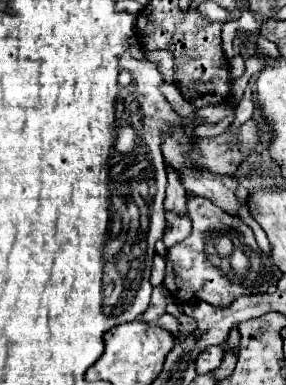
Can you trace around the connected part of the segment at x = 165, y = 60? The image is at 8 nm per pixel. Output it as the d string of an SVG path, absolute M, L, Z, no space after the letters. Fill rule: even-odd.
M144 52L144 56L148 60L152 60L156 64L156 68L160 70L162 78L172 84L172 74L174 74L174 70L172 70L172 64L174 64L172 54L170 52L152 52L152 54L150 52Z

